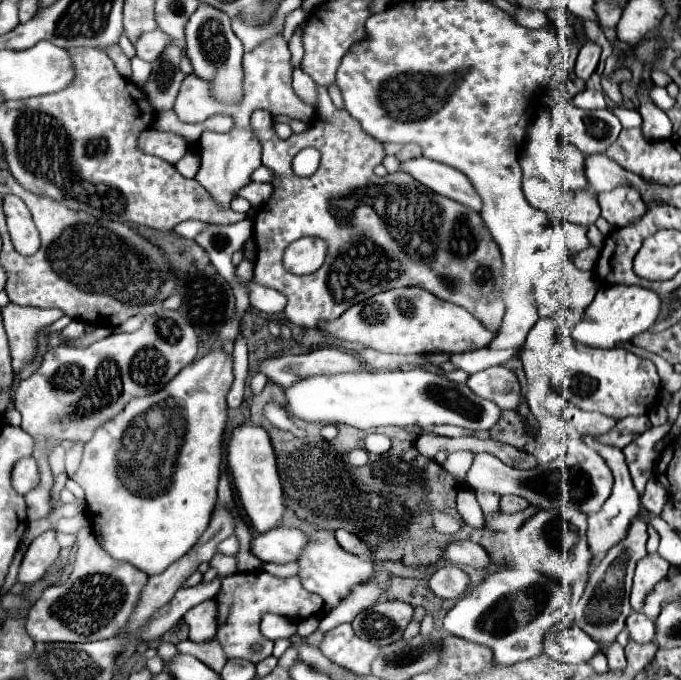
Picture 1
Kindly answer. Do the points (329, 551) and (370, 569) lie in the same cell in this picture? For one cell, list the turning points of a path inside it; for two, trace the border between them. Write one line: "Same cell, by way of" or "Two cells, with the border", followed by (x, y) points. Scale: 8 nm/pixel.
Same cell, by way of (348, 569)

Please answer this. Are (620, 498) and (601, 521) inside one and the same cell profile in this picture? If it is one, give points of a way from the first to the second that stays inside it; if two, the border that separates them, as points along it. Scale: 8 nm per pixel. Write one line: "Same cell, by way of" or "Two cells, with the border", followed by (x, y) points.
Same cell, by way of (611, 511)

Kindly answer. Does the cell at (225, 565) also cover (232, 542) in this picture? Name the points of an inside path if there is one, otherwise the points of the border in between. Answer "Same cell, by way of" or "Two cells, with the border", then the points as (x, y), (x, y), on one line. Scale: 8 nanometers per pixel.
Two cells, with the border (217, 552), (221, 552), (222, 554), (236, 557)

